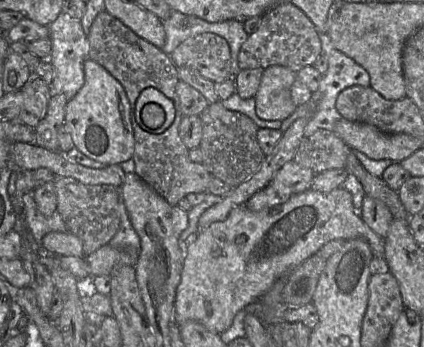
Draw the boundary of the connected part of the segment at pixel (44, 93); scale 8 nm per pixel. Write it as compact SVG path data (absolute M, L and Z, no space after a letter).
M32 73L32 79L23 86L21 91L23 106L18 119L34 129L46 114L52 96L49 86Z

